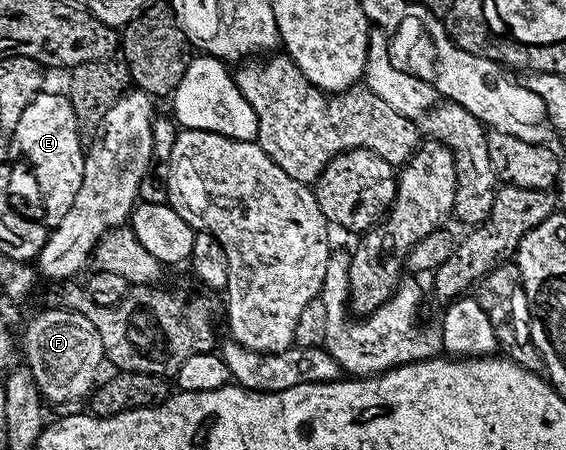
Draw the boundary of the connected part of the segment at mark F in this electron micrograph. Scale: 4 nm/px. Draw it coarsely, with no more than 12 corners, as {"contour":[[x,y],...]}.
{"contour":[[76,311],[29,321],[23,362],[45,400],[93,390],[102,337]]}

